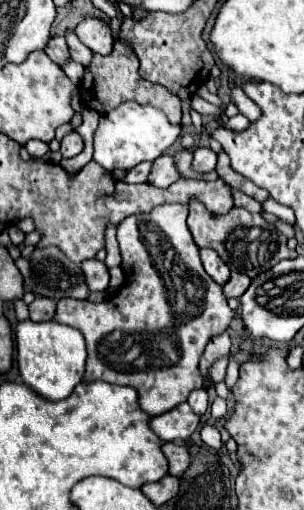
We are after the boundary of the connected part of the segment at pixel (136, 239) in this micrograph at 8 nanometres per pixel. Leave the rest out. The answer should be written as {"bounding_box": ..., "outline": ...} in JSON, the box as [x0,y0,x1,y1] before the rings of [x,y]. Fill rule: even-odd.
{"bounding_box":[55,204,235,416],"outline":[[[161,204],[149,214],[127,216],[117,226],[117,240],[123,256],[121,268],[125,272],[125,286],[121,288],[121,292],[113,294],[107,302],[101,304],[73,298],[61,298],[57,302],[55,320],[59,324],[79,328],[87,340],[89,356],[83,380],[105,380],[111,384],[133,386],[139,392],[141,410],[145,410],[149,416],[159,416],[163,412],[173,410],[177,404],[187,400],[191,390],[203,386],[203,378],[199,374],[199,358],[207,342],[229,328],[229,322],[235,314],[229,308],[221,286],[213,282],[213,278],[209,278],[209,274],[203,270],[203,264],[199,260],[199,248],[195,246],[185,220],[187,204]],[[177,296],[183,296],[183,318],[177,318],[171,308],[171,302]]]}

